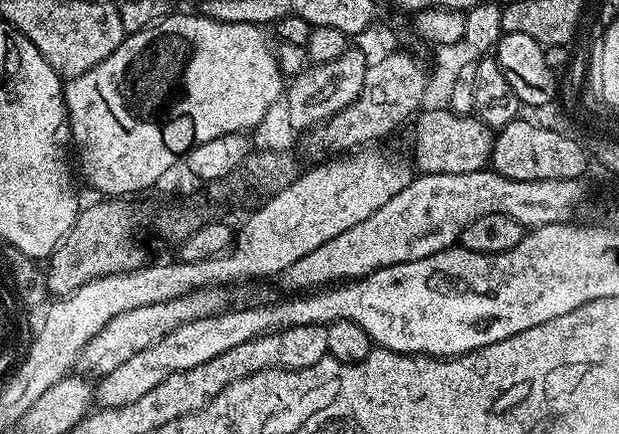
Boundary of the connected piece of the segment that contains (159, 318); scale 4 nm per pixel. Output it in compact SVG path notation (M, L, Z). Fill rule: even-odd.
M211 288L193 289L191 293L178 299L138 307L134 311L126 311L110 319L110 323L106 323L106 327L102 327L98 335L91 337L80 352L79 372L99 379L104 374L114 371L114 367L126 363L126 359L130 359L132 355L138 355L140 351L146 351L146 347L158 343L170 331L182 327L182 323L194 323L195 320L212 316L221 308L219 299L212 292Z

